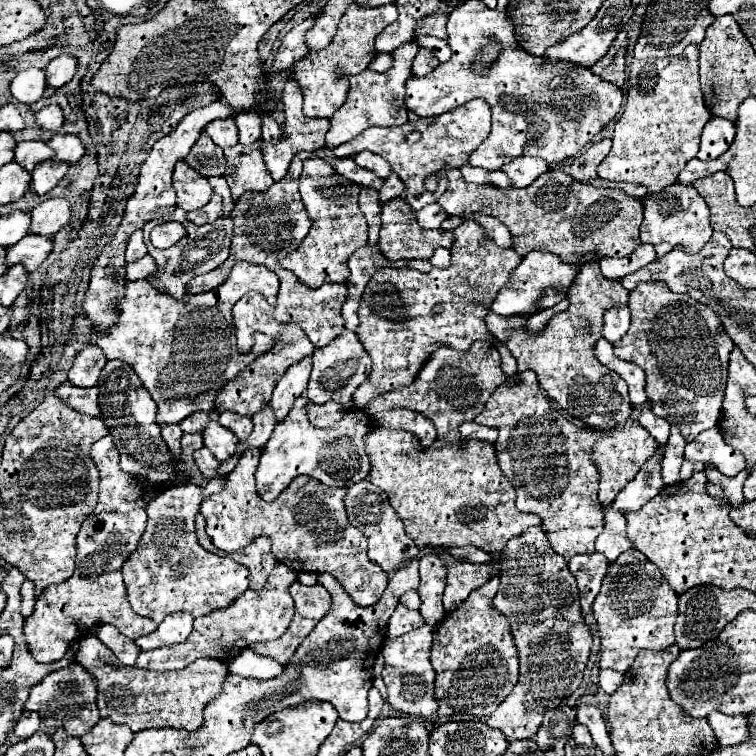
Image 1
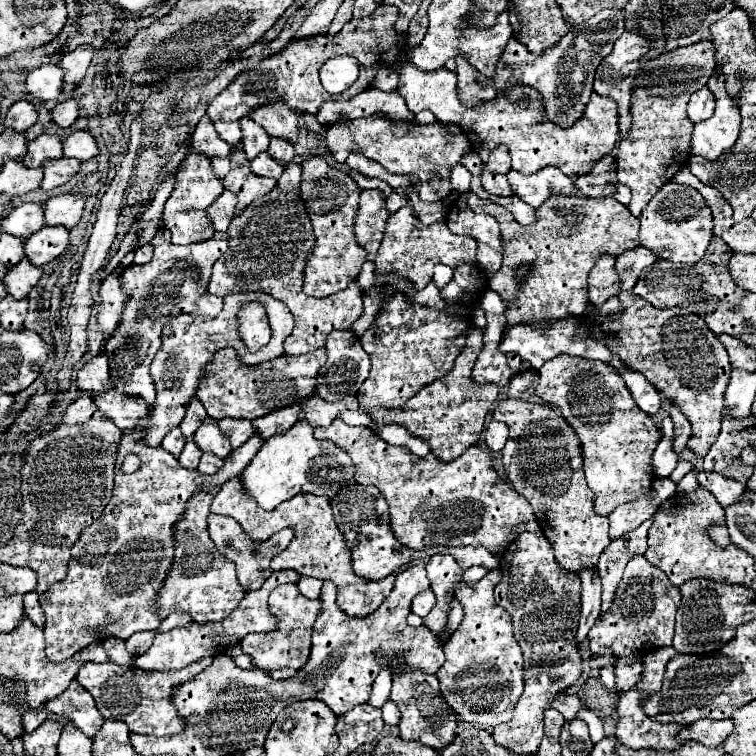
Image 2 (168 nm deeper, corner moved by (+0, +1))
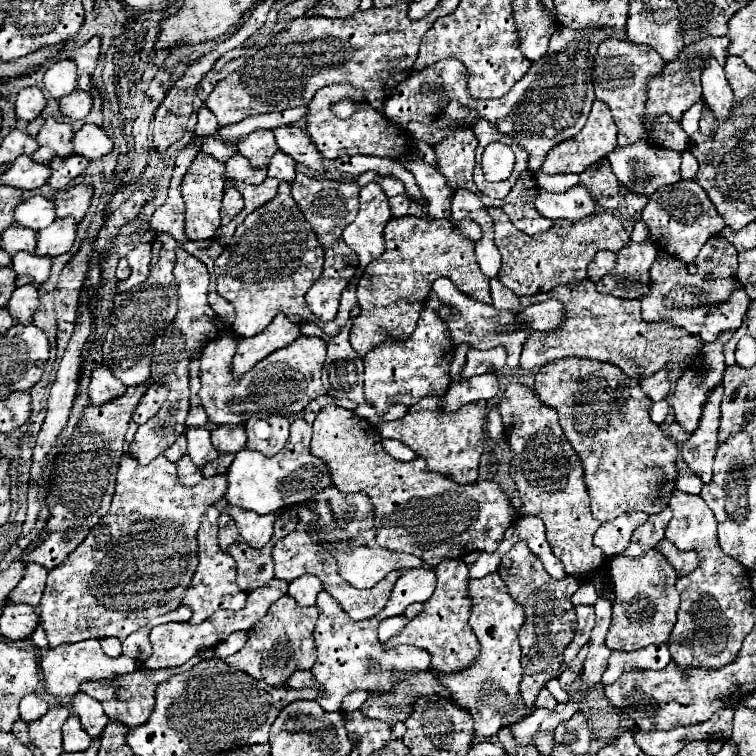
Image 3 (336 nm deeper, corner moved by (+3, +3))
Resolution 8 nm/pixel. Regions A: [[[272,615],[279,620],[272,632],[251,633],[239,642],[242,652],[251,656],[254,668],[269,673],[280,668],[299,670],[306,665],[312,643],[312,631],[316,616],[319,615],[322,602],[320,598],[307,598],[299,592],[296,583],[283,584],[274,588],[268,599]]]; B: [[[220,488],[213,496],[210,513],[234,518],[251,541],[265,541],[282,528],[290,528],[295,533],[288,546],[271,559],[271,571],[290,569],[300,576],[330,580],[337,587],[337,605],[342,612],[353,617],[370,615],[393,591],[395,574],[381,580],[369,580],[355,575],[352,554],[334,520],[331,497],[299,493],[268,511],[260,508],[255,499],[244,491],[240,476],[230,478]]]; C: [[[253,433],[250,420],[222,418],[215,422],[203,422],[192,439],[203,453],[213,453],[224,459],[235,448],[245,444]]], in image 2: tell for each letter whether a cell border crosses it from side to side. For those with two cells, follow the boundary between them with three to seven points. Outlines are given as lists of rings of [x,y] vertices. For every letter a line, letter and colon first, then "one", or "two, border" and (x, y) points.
A: one
B: one
C: two, border (216, 421), (216, 425), (234, 448)

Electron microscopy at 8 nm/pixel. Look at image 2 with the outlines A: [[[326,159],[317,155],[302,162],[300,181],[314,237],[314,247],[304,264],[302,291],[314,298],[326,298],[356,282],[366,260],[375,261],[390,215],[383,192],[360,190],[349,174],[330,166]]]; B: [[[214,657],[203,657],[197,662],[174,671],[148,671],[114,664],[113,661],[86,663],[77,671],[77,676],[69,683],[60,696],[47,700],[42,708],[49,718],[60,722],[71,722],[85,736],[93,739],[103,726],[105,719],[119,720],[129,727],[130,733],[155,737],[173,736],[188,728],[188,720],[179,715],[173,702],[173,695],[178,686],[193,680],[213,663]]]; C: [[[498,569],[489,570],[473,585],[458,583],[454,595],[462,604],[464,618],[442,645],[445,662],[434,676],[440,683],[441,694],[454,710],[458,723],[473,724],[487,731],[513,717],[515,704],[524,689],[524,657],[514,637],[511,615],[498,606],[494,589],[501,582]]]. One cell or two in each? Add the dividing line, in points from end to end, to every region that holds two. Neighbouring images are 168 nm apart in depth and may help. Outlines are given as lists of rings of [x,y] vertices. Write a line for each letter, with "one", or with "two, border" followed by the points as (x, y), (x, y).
A: two, border (361, 190), (353, 229), (355, 239), (366, 251), (367, 259)
B: two, border (76, 676), (78, 682), (94, 700), (98, 711), (105, 718)
C: one

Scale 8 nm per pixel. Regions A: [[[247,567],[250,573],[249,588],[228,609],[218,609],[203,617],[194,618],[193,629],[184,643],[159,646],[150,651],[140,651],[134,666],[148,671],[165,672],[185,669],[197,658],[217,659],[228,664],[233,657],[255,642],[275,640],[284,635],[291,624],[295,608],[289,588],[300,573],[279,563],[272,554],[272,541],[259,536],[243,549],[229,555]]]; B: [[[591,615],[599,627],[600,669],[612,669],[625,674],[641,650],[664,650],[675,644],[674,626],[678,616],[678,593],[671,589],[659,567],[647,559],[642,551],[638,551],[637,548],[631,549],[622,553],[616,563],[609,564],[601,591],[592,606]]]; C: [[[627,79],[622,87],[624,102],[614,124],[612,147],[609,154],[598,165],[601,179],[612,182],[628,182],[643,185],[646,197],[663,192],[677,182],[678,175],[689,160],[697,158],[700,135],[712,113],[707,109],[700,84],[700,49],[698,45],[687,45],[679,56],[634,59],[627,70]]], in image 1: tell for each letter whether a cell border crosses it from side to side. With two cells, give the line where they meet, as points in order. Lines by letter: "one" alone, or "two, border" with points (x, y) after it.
A: two, border (277, 561), (261, 588), (248, 589)
B: one
C: one

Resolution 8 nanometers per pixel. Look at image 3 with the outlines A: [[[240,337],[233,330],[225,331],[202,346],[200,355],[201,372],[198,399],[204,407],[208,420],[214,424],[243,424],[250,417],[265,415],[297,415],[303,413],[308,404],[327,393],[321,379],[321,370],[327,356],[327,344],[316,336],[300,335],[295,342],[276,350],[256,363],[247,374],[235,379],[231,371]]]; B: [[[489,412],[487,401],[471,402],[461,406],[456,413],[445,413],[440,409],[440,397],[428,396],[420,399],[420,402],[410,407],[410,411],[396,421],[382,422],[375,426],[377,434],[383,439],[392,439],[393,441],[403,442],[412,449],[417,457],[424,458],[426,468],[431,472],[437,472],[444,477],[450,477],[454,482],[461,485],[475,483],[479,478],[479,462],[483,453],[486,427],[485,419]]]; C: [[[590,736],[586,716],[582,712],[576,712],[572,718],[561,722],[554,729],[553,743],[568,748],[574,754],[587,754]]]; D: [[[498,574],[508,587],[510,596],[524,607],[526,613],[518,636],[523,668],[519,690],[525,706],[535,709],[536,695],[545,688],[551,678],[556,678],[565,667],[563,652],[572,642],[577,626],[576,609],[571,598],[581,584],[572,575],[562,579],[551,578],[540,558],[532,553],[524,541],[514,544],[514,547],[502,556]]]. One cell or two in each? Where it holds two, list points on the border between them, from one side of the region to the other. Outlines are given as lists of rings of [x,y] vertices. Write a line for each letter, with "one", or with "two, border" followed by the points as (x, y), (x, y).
A: one
B: one
C: one
D: one

